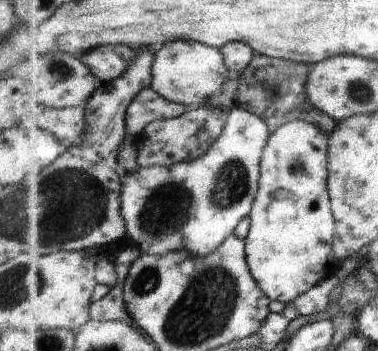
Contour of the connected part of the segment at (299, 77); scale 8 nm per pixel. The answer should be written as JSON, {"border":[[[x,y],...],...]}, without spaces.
{"border":[[[257,53],[252,64],[239,74],[241,79],[240,88],[240,106],[246,110],[253,111],[254,114],[260,115],[267,123],[272,133],[275,133],[282,126],[295,120],[308,120],[314,122],[329,136],[337,129],[338,120],[322,112],[317,106],[314,106],[309,95],[309,78],[312,72],[312,66],[308,63],[299,63],[288,59],[277,59]]]}

